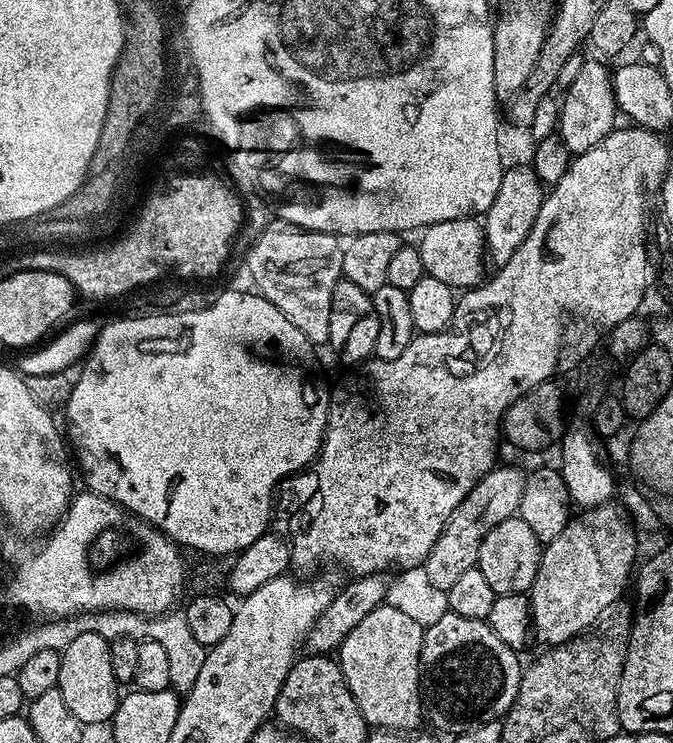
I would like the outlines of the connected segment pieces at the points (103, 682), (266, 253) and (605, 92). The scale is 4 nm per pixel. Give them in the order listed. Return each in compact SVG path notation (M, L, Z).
M83 632L60 653L58 670L59 688L66 706L81 724L109 723L118 710L121 689L114 678L114 666L110 666L110 642L93 632Z
M275 222L252 244L248 252L248 272L252 275L255 291L278 306L302 334L314 346L328 344L330 334L330 298L334 298L334 286L342 279L342 254L344 249L341 241L331 232L311 232L309 228L299 228L296 224Z
M592 58L596 60L585 59L581 69L575 75L574 82L570 86L563 89L562 99L559 101L560 117L558 134L562 138L562 142L566 142L566 146L574 154L579 154L590 150L594 146L598 146L598 142L602 142L602 138L606 138L617 127L618 109L616 107L616 99L614 98L614 90L612 89L612 72L607 68L605 61L600 58Z

